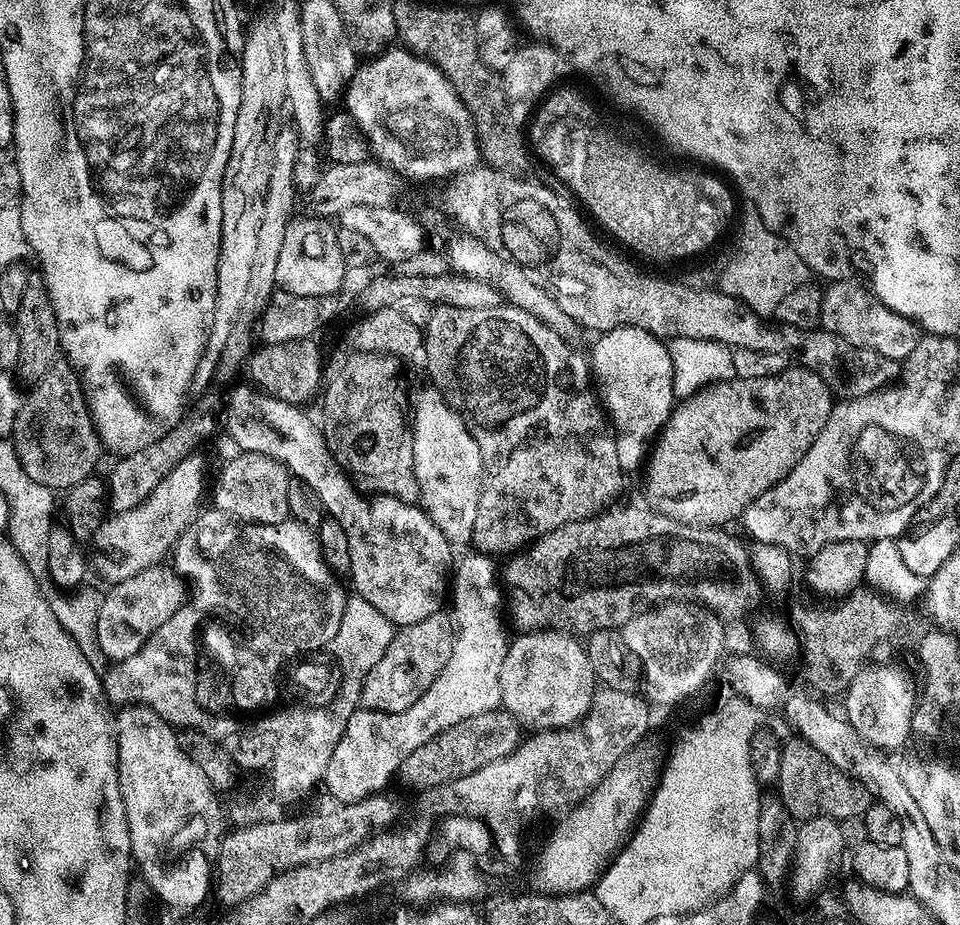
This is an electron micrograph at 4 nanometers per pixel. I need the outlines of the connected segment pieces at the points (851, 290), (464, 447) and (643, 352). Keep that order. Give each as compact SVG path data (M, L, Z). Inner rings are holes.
M833 280L823 289L822 310L820 311L819 327L830 334L838 334L838 338L846 338L855 348L866 348L869 352L883 358L885 361L904 361L918 341L918 328L911 320L907 320L902 314L890 310L877 296L873 296L871 291L863 283L851 280Z
M428 386L416 404L416 421L412 424L410 439L423 510L452 546L471 545L480 488L484 485L482 454L460 415L449 408L435 386Z
M612 328L597 340L590 355L590 372L614 429L618 466L632 474L645 463L650 445L674 407L671 356L665 341L641 328Z

